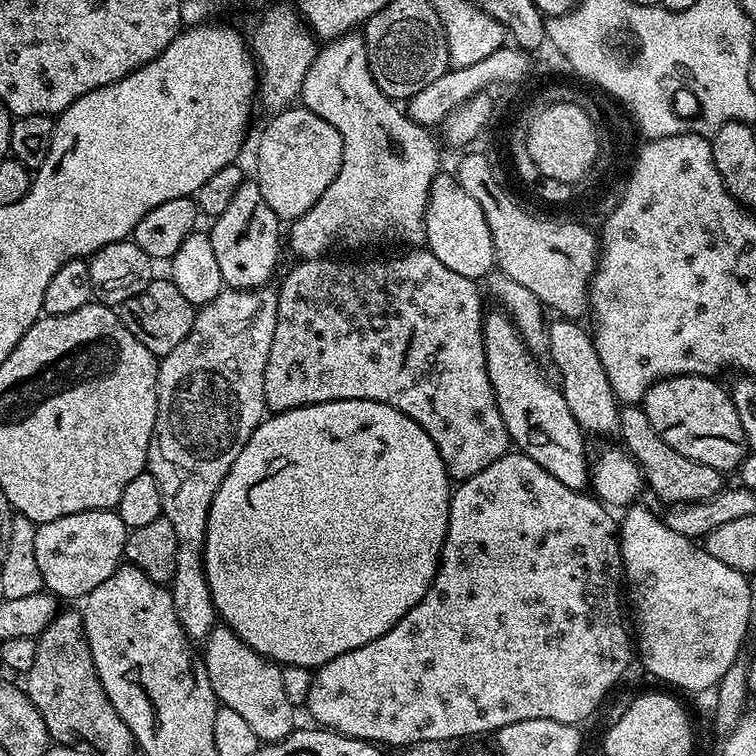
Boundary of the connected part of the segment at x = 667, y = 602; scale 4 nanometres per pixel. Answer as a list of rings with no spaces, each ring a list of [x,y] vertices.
[[[640,502],[633,503],[627,509],[628,512],[618,524],[620,534],[620,563],[622,565],[622,576],[626,581],[626,588],[632,591],[632,604],[636,607],[636,628],[634,624],[634,640],[638,645],[638,660],[644,663],[644,668],[652,676],[657,676],[660,680],[665,680],[668,684],[673,684],[676,688],[685,688],[688,692],[700,692],[703,688],[709,690],[715,689],[717,684],[729,670],[732,663],[742,656],[740,647],[744,644],[744,639],[748,636],[748,630],[751,625],[751,608],[750,608],[750,586],[749,577],[743,572],[734,570],[726,566],[726,562],[718,562],[699,543],[686,539],[682,534],[674,534],[670,526],[664,524],[659,515],[655,516],[648,508],[643,508]]]

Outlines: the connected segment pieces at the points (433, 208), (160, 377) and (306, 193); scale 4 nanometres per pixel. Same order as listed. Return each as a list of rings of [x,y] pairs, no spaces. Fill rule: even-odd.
[[[437,175],[428,192],[428,208],[424,211],[426,248],[436,255],[438,262],[450,266],[450,270],[458,270],[458,274],[479,281],[493,271],[496,263],[490,226],[486,226],[486,214],[482,214],[478,202],[462,190],[455,175],[444,175]]]
[[[228,288],[218,294],[210,303],[203,305],[194,318],[194,326],[170,354],[159,357],[156,370],[156,393],[158,414],[154,418],[154,430],[150,438],[147,471],[158,482],[162,490],[162,514],[174,526],[178,534],[178,562],[170,591],[174,598],[174,614],[182,622],[182,630],[193,642],[208,639],[217,625],[216,607],[210,598],[210,588],[204,573],[204,539],[206,522],[210,514],[210,502],[226,478],[234,458],[242,454],[242,446],[254,434],[266,416],[264,403],[264,375],[266,362],[270,358],[270,346],[274,342],[274,326],[278,314],[277,289]]]
[[[289,106],[282,112],[275,113],[272,120],[264,128],[260,141],[256,144],[256,173],[254,179],[256,185],[262,190],[262,198],[266,198],[266,206],[274,210],[274,214],[282,222],[296,220],[306,210],[326,194],[326,186],[334,182],[338,170],[342,166],[342,134],[326,122],[326,118],[318,118],[310,109],[303,106]]]

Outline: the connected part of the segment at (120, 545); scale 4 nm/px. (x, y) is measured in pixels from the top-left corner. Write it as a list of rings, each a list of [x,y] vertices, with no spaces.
[[[107,508],[66,514],[62,518],[39,525],[34,538],[34,558],[38,558],[38,570],[42,574],[44,588],[61,601],[79,601],[88,596],[94,586],[102,586],[102,582],[106,582],[106,578],[110,578],[110,574],[114,574],[114,570],[120,567],[129,531],[119,514]]]

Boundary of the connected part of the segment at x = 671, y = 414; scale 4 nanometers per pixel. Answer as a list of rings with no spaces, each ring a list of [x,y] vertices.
[[[667,376],[649,386],[642,407],[646,418],[650,418],[650,426],[658,430],[658,438],[666,446],[674,446],[678,454],[686,454],[694,462],[714,466],[714,470],[728,474],[731,468],[739,469],[749,451],[731,391],[720,382],[711,376]]]

